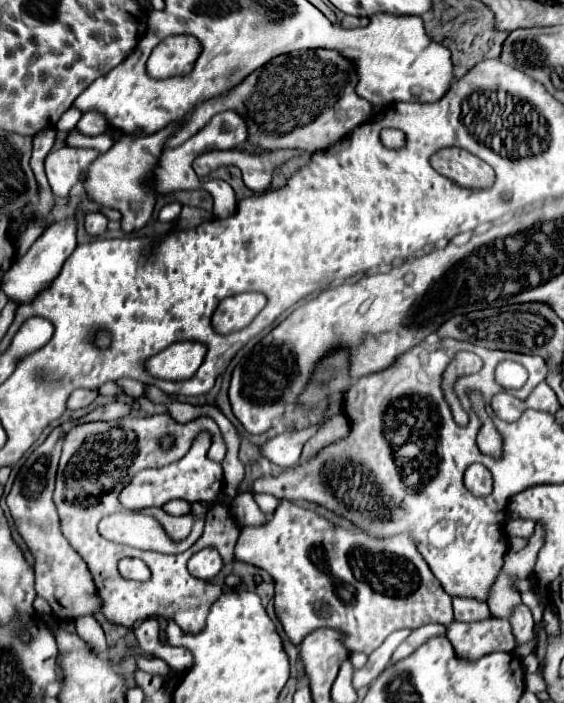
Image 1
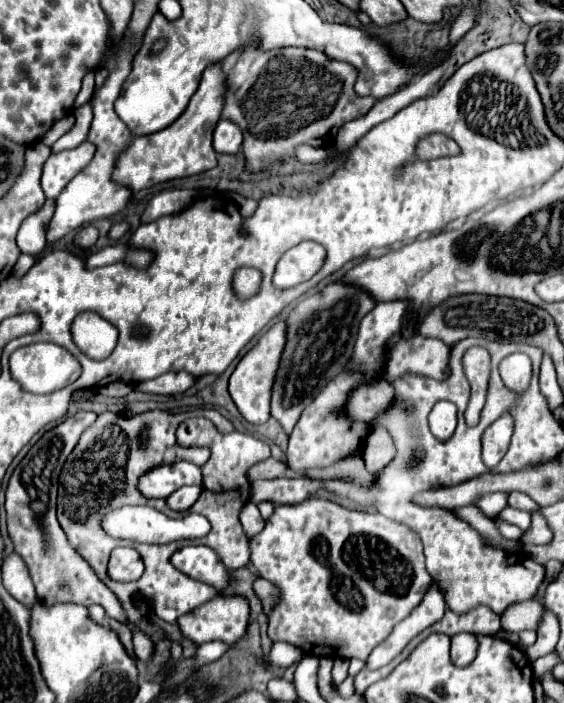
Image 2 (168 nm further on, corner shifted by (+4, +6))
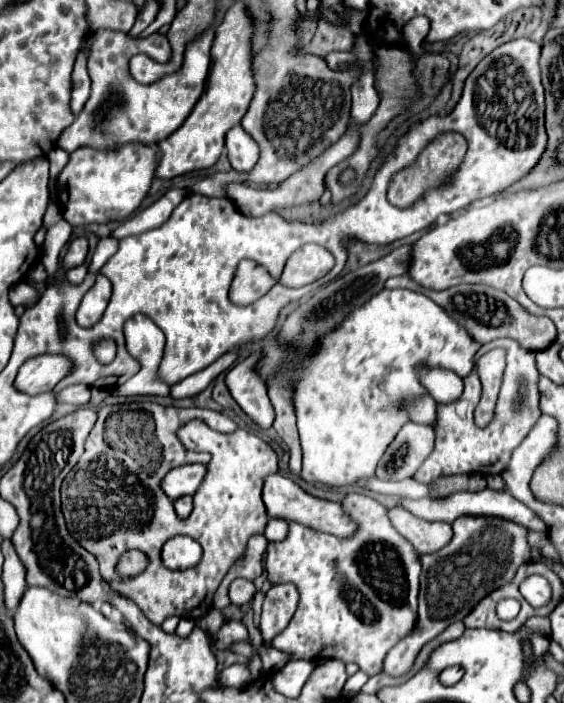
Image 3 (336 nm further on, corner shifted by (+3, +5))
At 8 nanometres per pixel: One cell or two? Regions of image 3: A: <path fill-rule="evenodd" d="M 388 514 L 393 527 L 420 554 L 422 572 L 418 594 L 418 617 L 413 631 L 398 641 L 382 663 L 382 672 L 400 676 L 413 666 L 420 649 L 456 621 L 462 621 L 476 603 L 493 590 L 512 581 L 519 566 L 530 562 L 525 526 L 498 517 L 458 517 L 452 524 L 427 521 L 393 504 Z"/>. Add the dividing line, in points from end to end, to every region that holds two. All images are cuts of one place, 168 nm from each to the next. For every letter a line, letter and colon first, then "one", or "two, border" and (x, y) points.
A: two, border (452, 524), (452, 539), (446, 545), (432, 552), (420, 555)

